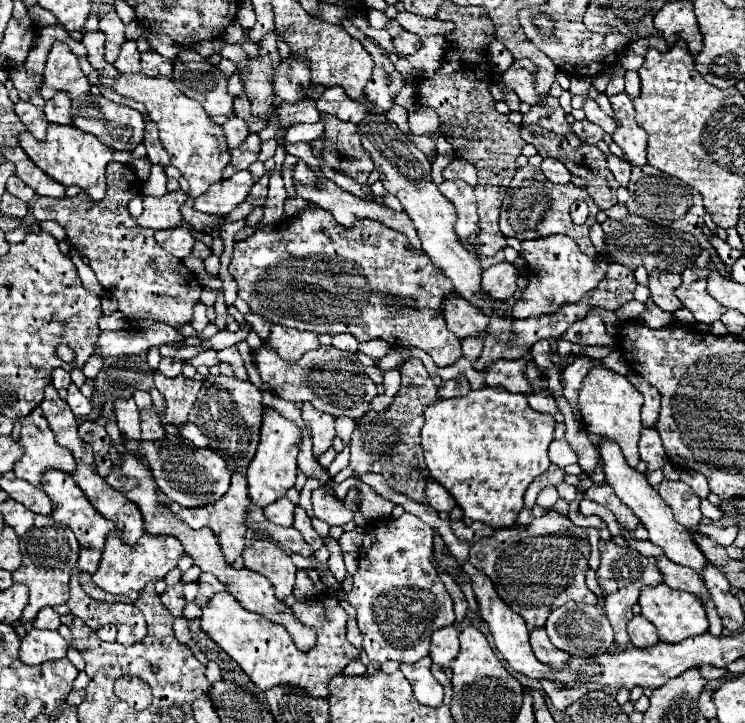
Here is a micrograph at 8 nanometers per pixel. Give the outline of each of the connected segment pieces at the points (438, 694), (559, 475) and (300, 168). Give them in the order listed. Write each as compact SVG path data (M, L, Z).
M425 656L415 664L401 664L399 670L411 680L417 700L421 700L427 706L437 706L443 700L444 690L431 674L429 666L431 666L431 660L429 656Z
M551 464L551 466L547 468L547 472L543 472L541 476L537 476L537 478L533 480L533 484L529 484L529 488L527 488L527 492L525 492L525 506L527 506L527 508L533 508L537 494L539 494L543 488L547 488L547 486L557 486L557 484L561 484L561 482L563 482L563 476L565 476L565 472L563 472L561 468L557 468L555 464Z
M299 162L299 164L295 166L295 180L297 180L297 182L303 182L303 184L317 184L317 178L315 178L313 170L307 168L305 162Z

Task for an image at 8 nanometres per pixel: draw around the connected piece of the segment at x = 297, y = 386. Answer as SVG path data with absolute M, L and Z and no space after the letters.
M261 346L253 352L253 362L261 374L261 380L269 384L279 398L291 402L311 402L319 412L331 416L349 416L357 420L369 410L371 400L377 396L375 382L365 374L365 366L355 358L355 354L333 346L319 346L317 350L307 352L299 362L283 360L271 348Z

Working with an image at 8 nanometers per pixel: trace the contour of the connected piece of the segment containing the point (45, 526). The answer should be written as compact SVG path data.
M35 516L33 528L19 540L21 542L21 554L23 564L19 570L13 572L13 582L25 584L29 588L29 602L21 614L23 622L29 622L37 616L37 612L45 606L57 606L65 604L69 598L69 576L71 570L79 558L79 544L75 534L65 528L63 524L57 524L53 518Z

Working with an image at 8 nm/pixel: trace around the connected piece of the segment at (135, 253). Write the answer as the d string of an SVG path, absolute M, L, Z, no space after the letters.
M107 164L107 194L101 202L91 202L77 186L69 186L63 198L37 198L33 204L35 220L53 220L67 232L73 248L89 260L101 286L119 302L119 312L135 329L163 322L173 328L189 324L193 306L199 302L201 286L181 260L157 246L153 230L141 228L129 214L127 204L141 192L141 180L127 164Z

